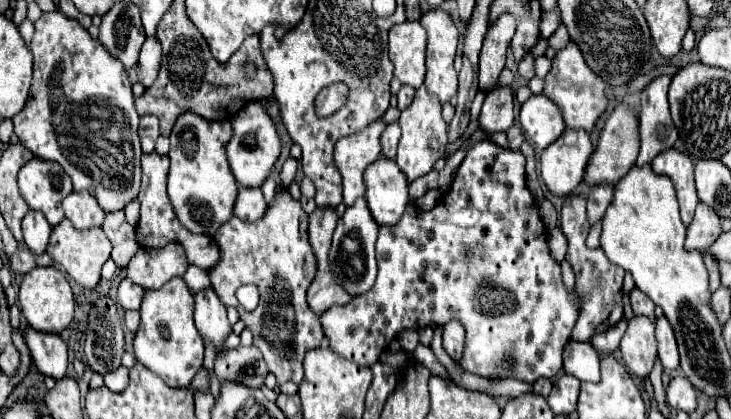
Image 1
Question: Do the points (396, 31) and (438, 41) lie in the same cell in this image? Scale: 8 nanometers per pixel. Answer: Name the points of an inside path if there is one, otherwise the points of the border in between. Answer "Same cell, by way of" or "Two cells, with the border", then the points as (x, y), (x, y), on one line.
Two cells, with the border (419, 21), (425, 27), (428, 36), (426, 47), (426, 76), (423, 84)

